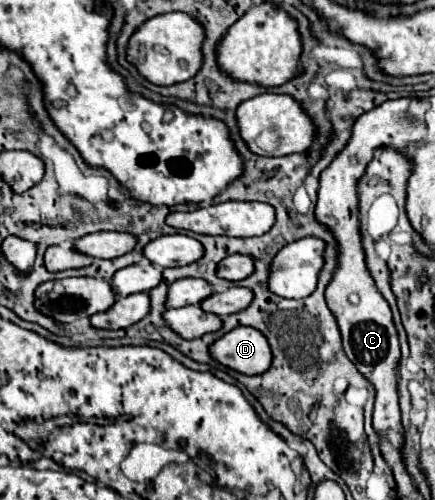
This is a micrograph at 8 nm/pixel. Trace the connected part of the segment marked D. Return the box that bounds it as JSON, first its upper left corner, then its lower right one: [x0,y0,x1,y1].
[210,326,272,376]

